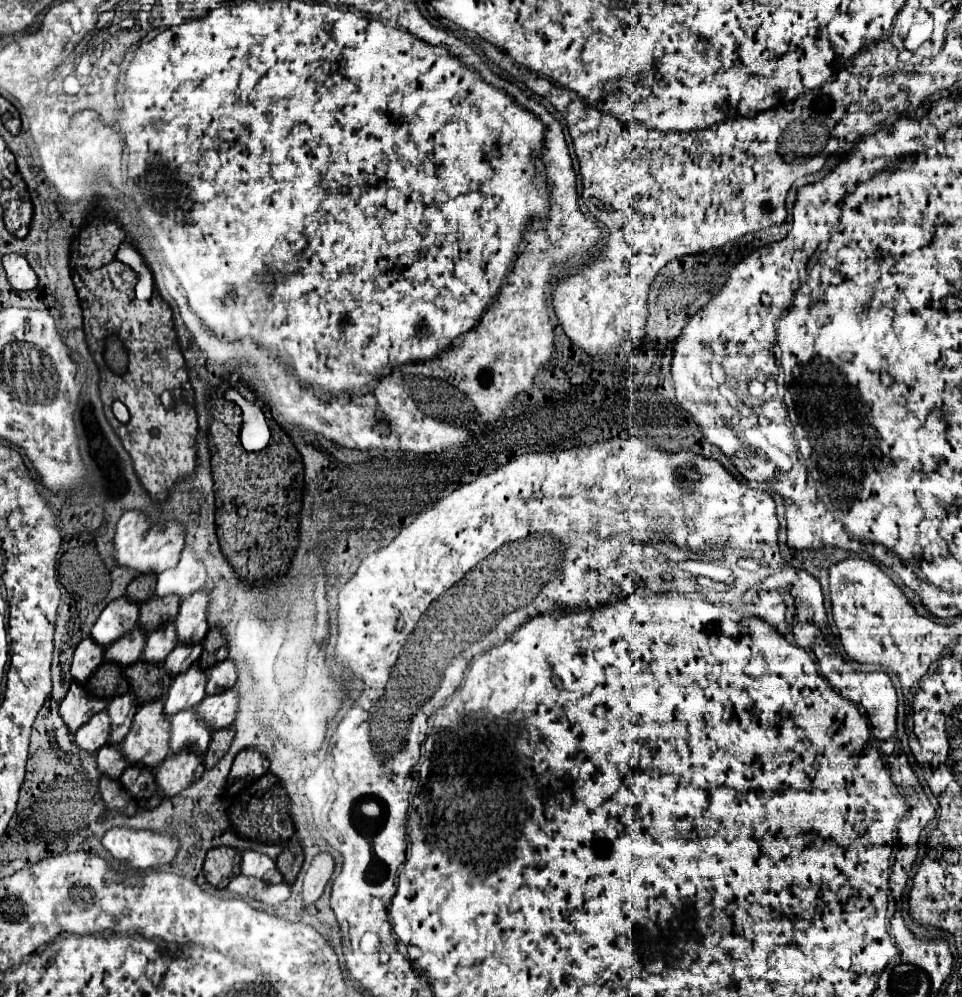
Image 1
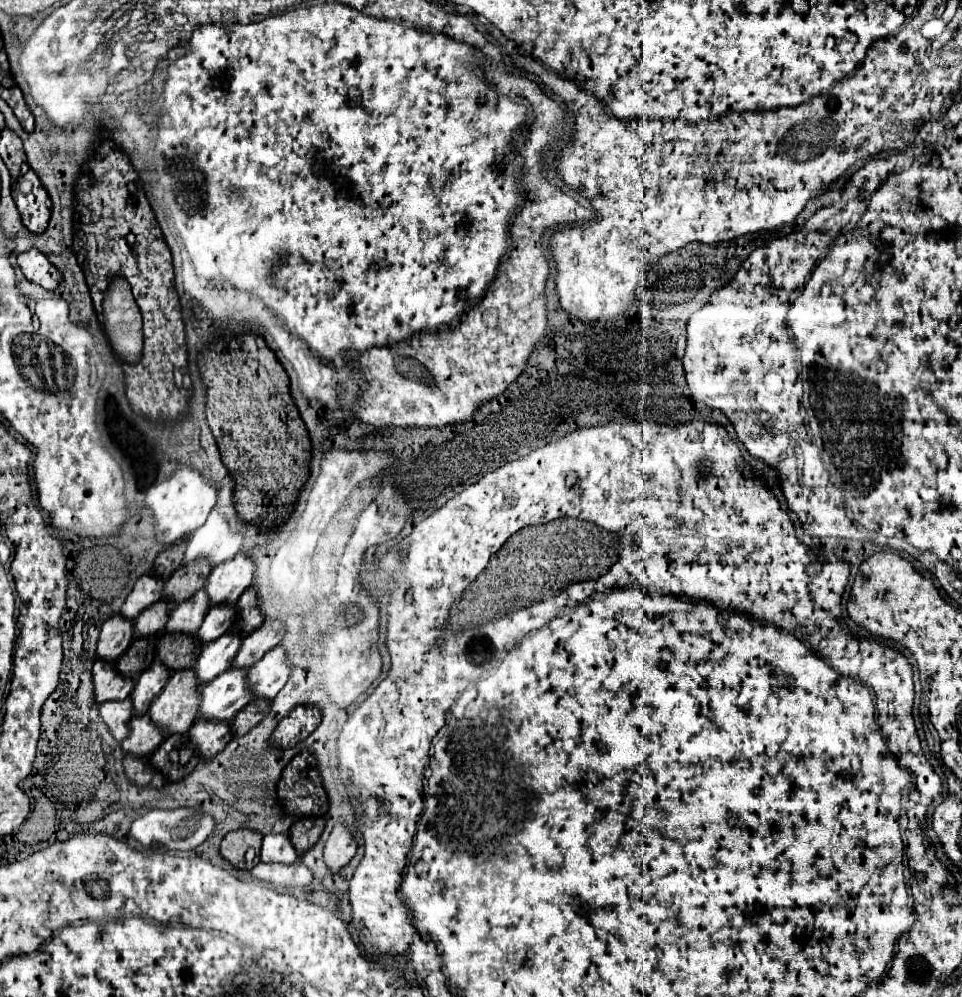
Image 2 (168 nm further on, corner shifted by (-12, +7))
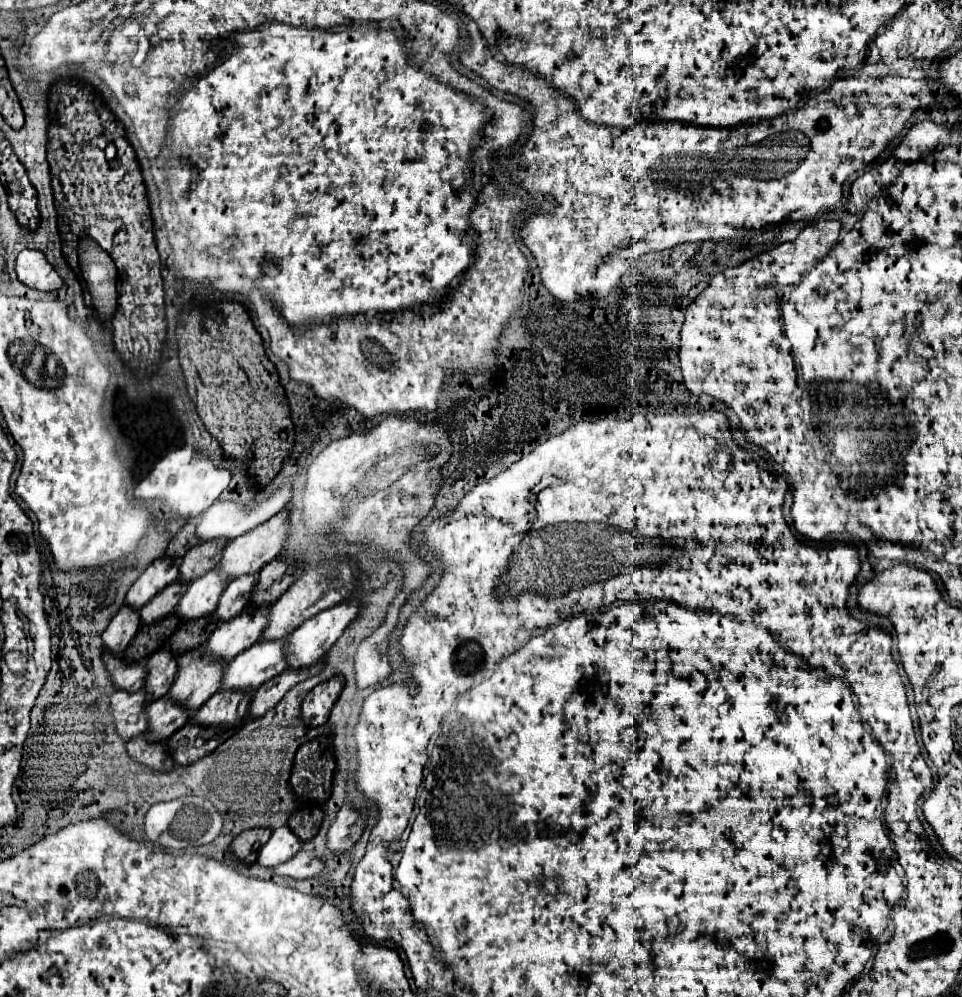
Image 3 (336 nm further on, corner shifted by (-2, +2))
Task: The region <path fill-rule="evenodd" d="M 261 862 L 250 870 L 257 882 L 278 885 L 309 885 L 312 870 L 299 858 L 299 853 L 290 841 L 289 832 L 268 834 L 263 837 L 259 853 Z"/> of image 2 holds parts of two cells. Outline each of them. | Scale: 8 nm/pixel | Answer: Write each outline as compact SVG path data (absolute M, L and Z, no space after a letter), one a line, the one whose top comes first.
M282 832L263 837L259 856L261 856L263 863L290 865L298 860L299 853L290 841L289 832Z
M298 858L295 863L285 865L281 863L259 862L250 870L252 877L257 882L270 883L274 887L278 885L309 885L313 879L312 870Z

